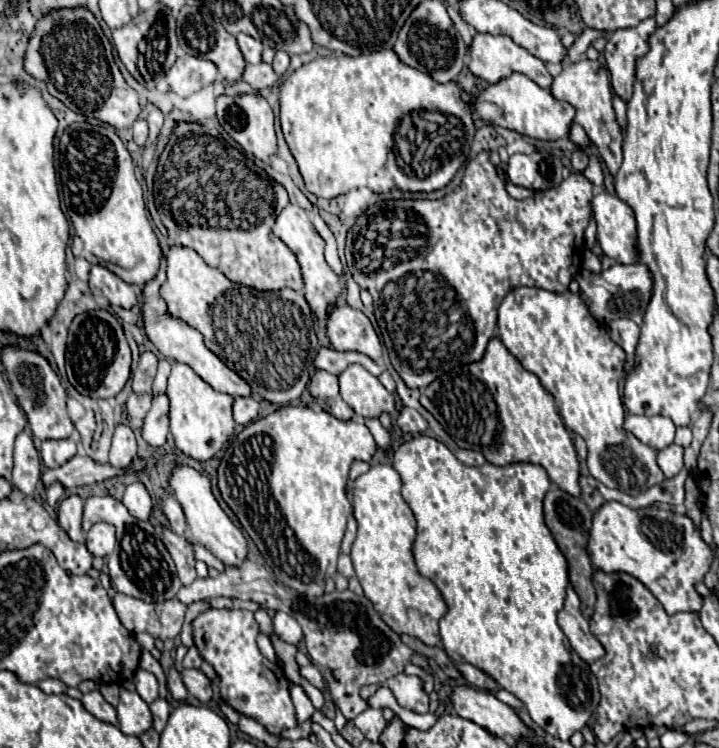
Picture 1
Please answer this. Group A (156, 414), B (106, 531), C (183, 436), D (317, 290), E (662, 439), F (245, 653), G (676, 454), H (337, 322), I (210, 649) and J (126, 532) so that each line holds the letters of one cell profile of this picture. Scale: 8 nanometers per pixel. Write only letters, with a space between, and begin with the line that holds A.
A
B
C
D
E
F I
G
H
J

